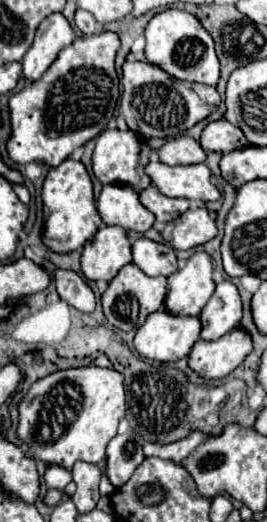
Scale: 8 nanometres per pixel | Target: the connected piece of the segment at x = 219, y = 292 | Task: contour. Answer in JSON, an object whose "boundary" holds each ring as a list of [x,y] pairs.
{"boundary":[[[228,280],[220,282],[198,318],[202,322],[202,340],[218,340],[226,332],[238,328],[242,318],[242,300],[238,288]]]}

